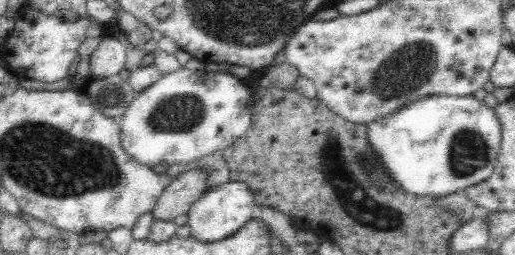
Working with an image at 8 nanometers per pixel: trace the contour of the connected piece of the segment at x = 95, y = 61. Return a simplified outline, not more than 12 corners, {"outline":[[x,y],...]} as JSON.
{"outline":[[105,36],[90,55],[90,78],[118,74],[126,48]]}

